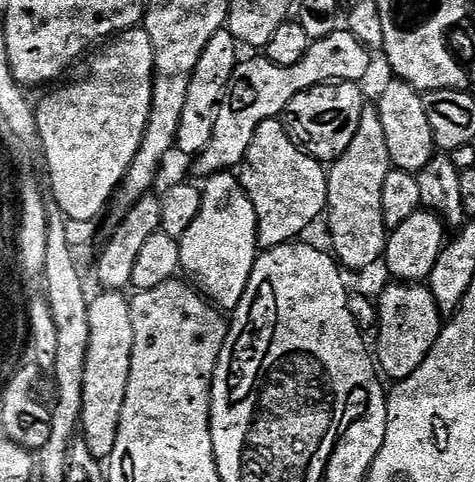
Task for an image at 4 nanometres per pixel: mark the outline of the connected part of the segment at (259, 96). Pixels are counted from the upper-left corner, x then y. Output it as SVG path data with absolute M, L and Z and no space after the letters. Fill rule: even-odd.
M340 27L328 37L313 41L306 55L300 62L294 63L294 67L278 67L263 55L256 55L253 61L241 60L232 76L226 99L220 102L212 141L195 158L194 164L201 178L207 179L213 173L232 171L243 165L250 139L254 139L254 131L258 131L263 121L279 118L294 95L315 85L337 81L363 82L363 77L372 69L372 57L370 50L358 43L347 28Z

